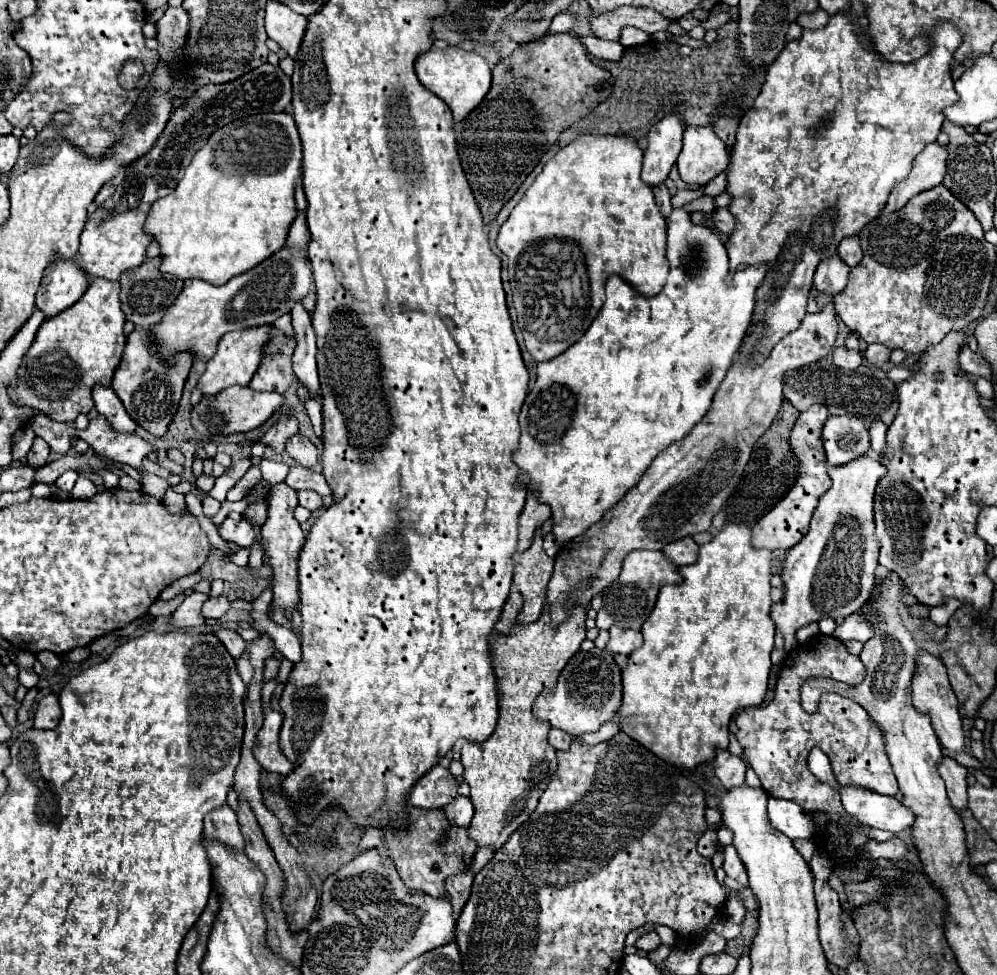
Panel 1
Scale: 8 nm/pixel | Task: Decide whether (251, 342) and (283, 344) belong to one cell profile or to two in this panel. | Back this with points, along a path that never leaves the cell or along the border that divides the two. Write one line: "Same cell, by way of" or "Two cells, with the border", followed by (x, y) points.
Two cells, with the border (249, 386), (252, 377), (260, 366), (261, 350), (266, 341), (268, 341), (267, 326)

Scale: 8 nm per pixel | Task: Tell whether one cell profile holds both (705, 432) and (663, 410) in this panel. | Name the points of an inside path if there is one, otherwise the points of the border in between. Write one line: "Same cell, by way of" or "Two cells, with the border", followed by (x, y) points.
Two cells, with the border (659, 453), (672, 445), (672, 443), (685, 439), (686, 435), (696, 425), (700, 424), (700, 421), (708, 414), (716, 393)

